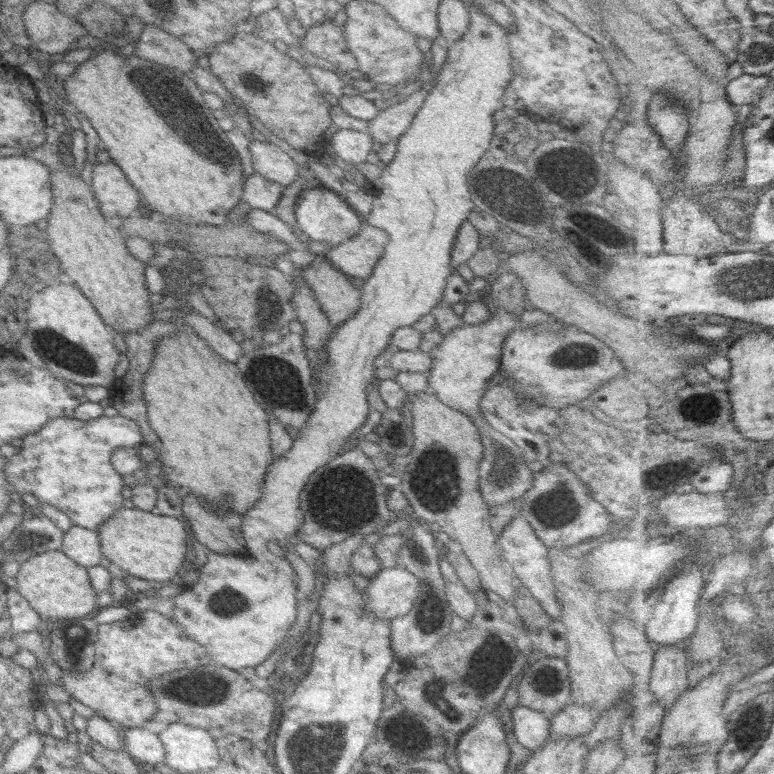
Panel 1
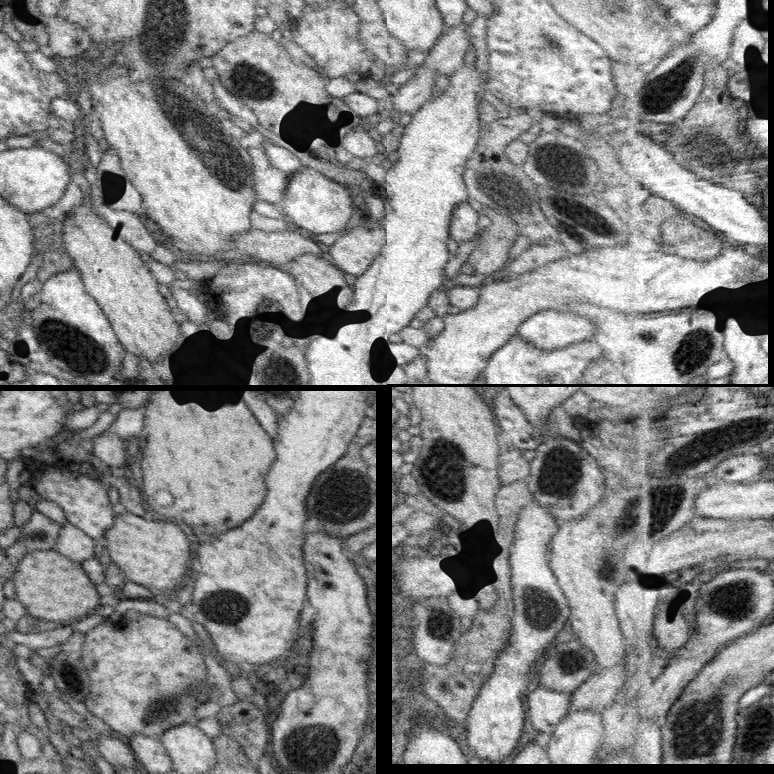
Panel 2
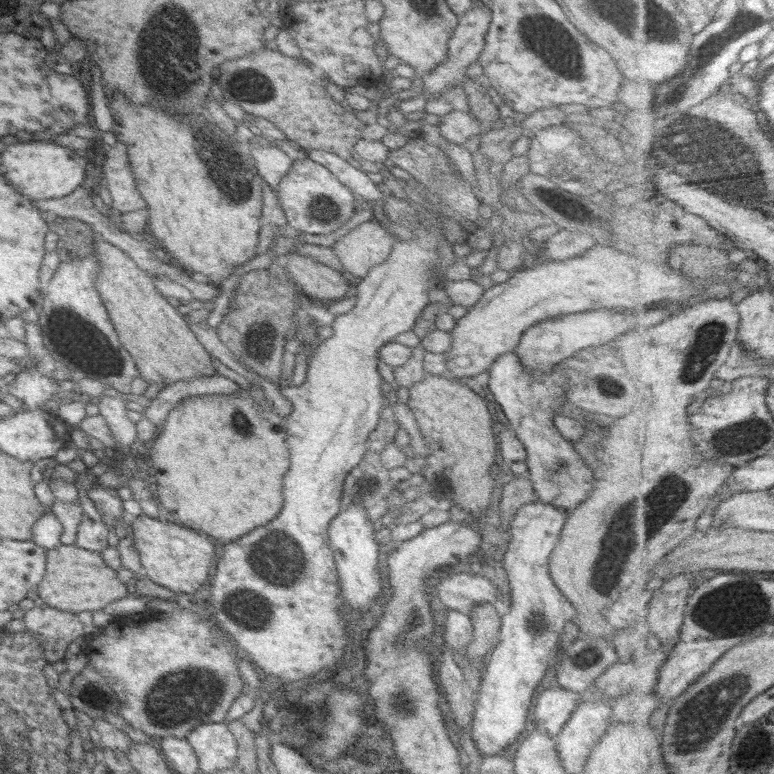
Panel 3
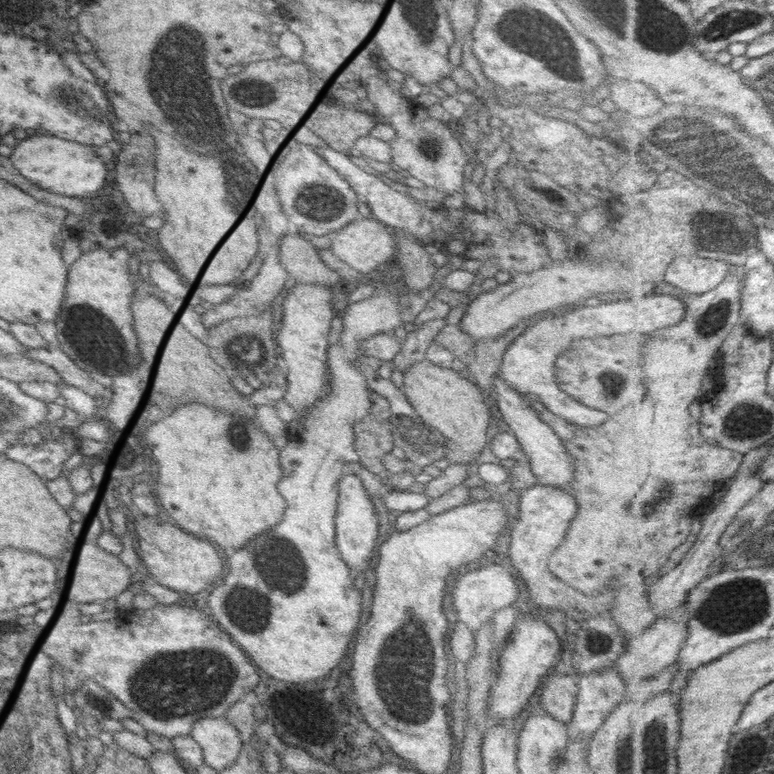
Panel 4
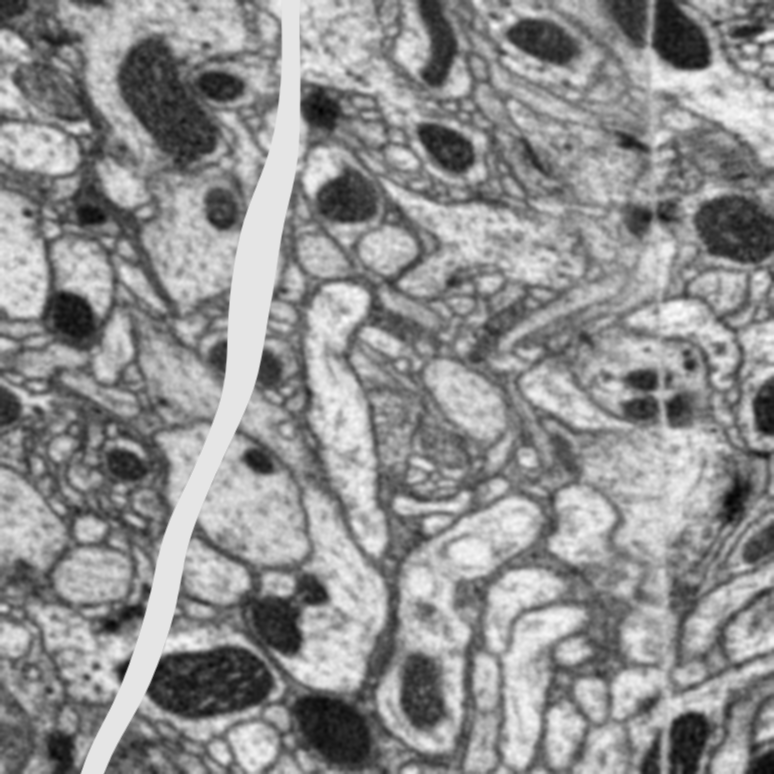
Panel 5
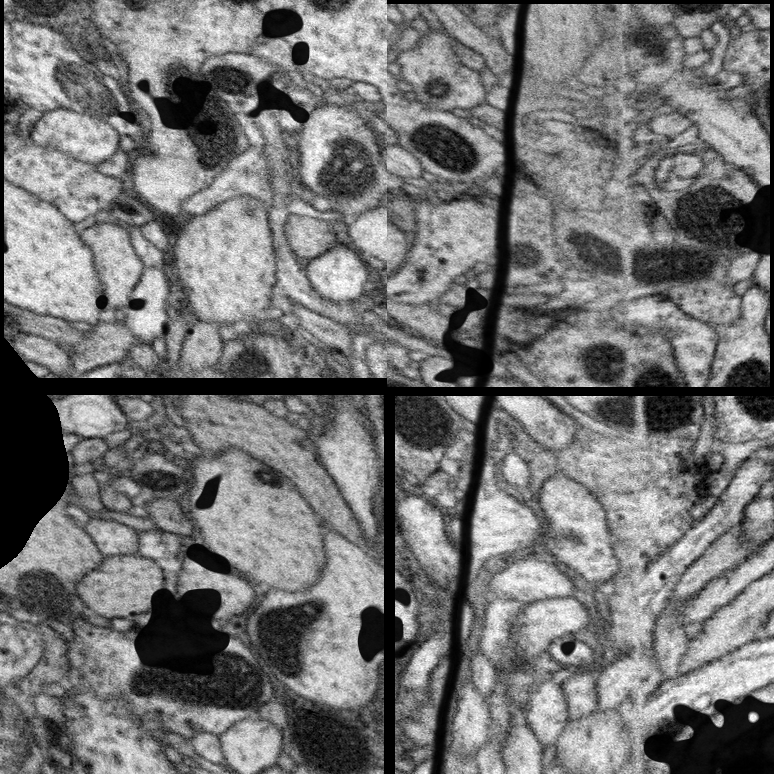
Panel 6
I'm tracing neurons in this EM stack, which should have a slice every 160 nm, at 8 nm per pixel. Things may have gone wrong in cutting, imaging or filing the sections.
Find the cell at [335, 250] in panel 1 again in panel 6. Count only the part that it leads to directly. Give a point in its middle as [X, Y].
[384, 234]

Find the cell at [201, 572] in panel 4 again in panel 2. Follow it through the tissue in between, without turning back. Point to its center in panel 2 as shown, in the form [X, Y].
[152, 553]

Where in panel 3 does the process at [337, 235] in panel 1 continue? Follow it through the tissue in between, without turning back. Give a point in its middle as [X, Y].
[313, 201]

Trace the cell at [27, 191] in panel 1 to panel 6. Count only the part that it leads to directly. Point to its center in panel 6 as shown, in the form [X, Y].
[77, 136]

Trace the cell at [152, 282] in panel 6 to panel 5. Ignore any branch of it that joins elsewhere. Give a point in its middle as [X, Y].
[117, 345]

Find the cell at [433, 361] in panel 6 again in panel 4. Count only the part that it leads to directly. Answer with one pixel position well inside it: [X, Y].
[445, 399]

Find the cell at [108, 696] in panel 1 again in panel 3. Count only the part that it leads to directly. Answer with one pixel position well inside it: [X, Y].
[172, 671]

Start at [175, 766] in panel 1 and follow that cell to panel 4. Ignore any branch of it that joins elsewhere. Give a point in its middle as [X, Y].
[219, 743]

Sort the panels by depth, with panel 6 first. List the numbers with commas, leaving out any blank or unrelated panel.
6, 5, 4, 3, 2, 1

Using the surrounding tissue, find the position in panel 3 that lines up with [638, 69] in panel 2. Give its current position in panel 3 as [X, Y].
[645, 73]

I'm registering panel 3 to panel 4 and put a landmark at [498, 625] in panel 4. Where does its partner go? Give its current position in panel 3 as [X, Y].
[501, 627]

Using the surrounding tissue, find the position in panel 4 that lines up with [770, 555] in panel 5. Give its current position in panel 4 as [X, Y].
[740, 547]

